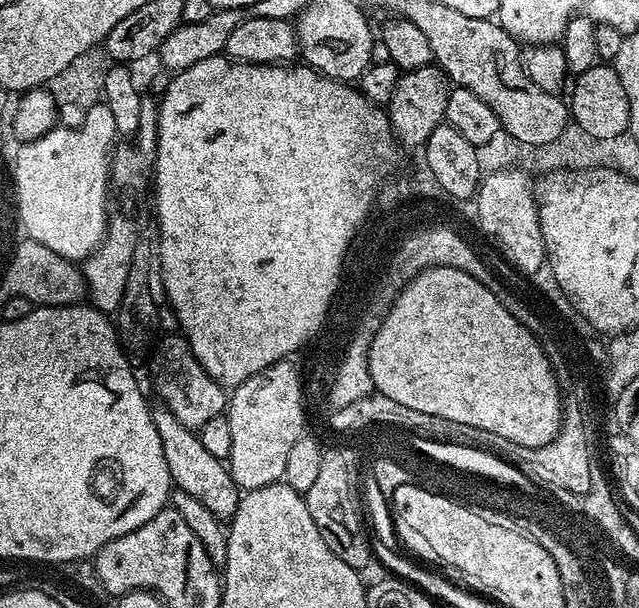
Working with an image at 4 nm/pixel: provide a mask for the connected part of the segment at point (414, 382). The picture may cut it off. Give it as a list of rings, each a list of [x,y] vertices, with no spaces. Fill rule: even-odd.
[[[428,267],[400,292],[370,346],[368,368],[379,394],[416,414],[428,413],[496,432],[526,448],[553,443],[561,428],[563,391],[533,329],[519,321],[482,284],[454,267]]]

